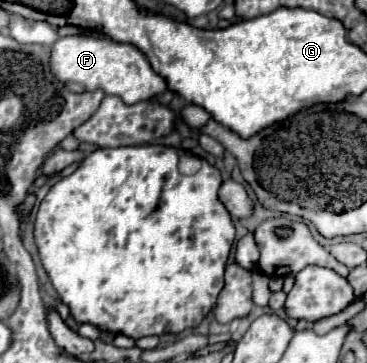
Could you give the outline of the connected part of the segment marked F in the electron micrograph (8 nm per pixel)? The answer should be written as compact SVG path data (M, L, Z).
M61 37L49 53L49 71L53 71L53 77L59 79L65 89L73 93L81 91L95 91L101 89L105 95L117 95L127 105L147 101L155 95L161 95L167 85L157 75L147 57L129 43L117 43L109 37Z

